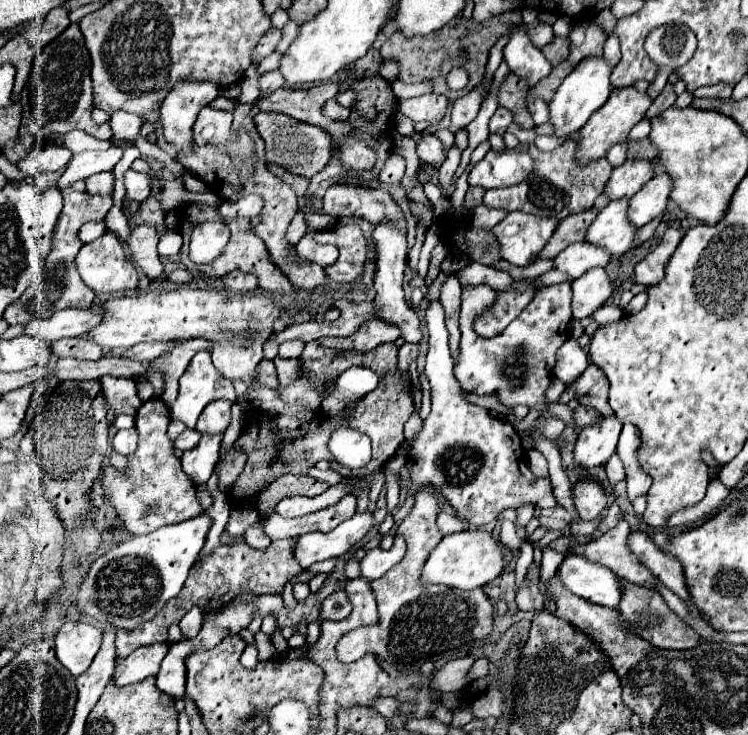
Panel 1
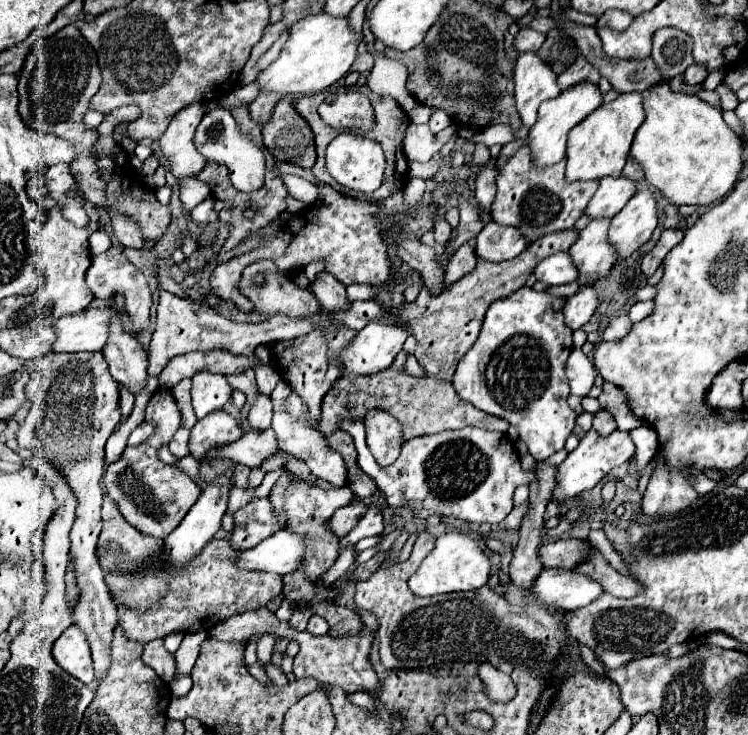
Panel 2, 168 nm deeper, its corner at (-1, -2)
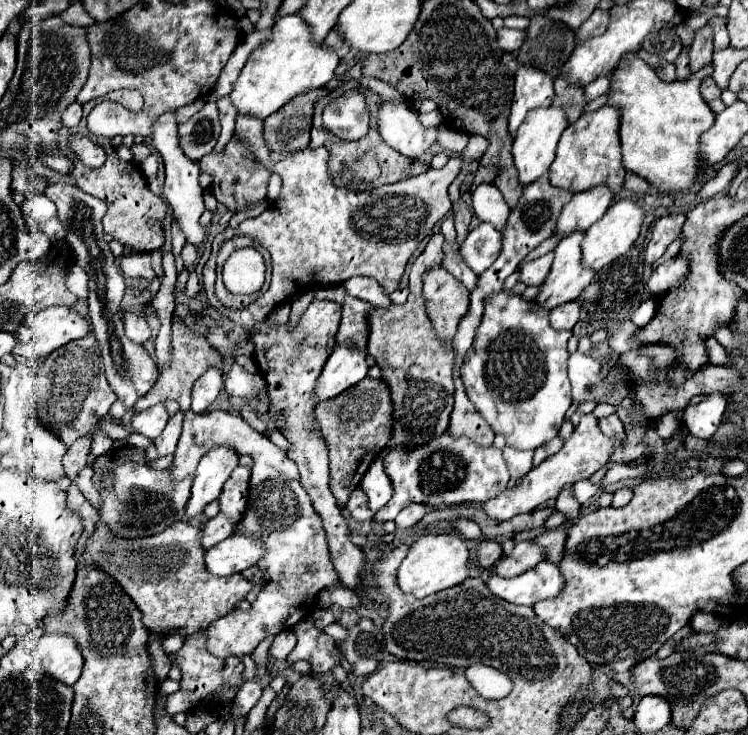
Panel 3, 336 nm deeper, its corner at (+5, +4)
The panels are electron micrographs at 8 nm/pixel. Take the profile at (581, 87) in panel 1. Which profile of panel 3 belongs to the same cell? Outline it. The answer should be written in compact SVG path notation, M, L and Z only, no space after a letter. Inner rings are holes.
M547 106L547 108L533 108L529 110L525 122L519 126L513 142L513 162L519 172L519 182L529 184L543 176L551 162L555 160L555 148L559 142L561 132L567 128L567 112L563 106Z

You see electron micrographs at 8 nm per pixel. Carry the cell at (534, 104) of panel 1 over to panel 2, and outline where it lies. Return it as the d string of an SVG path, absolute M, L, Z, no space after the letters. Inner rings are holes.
M525 52L517 58L515 66L515 100L521 122L531 128L537 120L537 108L543 100L561 94L553 70L537 58L535 52Z

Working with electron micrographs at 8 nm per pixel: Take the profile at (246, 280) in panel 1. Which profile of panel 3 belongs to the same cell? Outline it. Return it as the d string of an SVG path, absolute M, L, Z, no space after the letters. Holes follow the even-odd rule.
M325 148L301 150L275 164L275 172L283 178L283 190L277 202L261 216L243 220L235 230L227 228L213 240L213 252L203 268L203 286L209 304L223 316L243 326L247 334L269 314L273 306L291 302L299 288L315 284L343 284L351 276L375 278L387 294L399 288L405 264L415 252L417 244L431 234L431 228L451 210L447 196L449 184L461 170L463 160L451 156L449 162L435 170L427 170L415 178L387 184L373 190L359 190L357 186L333 186L327 174L329 152ZM249 236L269 250L272 278L269 290L245 308L227 308L215 296L215 260L219 248L227 238Z

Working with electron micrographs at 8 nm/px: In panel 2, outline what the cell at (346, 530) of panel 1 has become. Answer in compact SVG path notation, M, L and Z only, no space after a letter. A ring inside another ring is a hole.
M279 530L261 544L237 552L237 566L241 570L291 574L301 564L305 552L305 540L289 530Z

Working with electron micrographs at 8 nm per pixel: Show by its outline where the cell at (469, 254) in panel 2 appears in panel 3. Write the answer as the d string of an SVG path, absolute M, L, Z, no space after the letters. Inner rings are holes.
M459 200L455 206L453 206L453 212L455 212L455 230L457 230L457 244L461 244L467 234L469 234L469 222L473 218L471 210L467 208L467 204L463 200Z

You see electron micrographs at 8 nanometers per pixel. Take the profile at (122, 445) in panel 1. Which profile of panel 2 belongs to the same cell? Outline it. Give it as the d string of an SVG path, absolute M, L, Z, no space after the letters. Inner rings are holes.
M143 422L143 424L139 424L133 432L131 432L131 436L129 436L129 446L137 446L137 444L141 444L141 442L145 442L151 434L155 432L155 428L153 428L153 424L149 424L149 422Z

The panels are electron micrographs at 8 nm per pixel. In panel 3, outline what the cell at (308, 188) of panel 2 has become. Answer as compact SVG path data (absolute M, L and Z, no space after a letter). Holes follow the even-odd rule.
M239 114L237 116L237 126L235 126L235 134L239 134L239 138L243 136L243 142L247 142L249 150L255 154L255 158L259 158L259 162L273 170L275 162L269 158L269 150L263 142L263 120L251 114Z

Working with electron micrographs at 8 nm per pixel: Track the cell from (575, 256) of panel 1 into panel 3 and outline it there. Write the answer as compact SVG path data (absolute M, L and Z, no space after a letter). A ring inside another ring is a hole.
M553 252L537 258L537 260L531 260L531 262L525 262L521 266L521 282L525 282L527 286L541 286L547 278L547 274L551 272L551 264L553 264Z

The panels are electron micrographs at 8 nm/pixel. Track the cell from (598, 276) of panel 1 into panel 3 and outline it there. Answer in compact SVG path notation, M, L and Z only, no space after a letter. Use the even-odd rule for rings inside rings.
M577 300L559 304L557 308L551 310L551 326L571 330L575 326L575 322L579 320L579 312L581 312L581 304Z

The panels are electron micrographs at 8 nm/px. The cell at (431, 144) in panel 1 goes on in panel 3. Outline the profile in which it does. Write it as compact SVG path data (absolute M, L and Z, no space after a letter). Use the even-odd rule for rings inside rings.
M383 102L379 108L379 132L381 138L409 158L421 158L425 150L429 150L443 130L445 124L435 128L425 128L419 122L415 110L409 108L407 102Z

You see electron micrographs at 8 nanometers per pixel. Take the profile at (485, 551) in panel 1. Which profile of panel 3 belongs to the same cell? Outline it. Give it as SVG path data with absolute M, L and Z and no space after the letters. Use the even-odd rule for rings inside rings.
M427 534L411 544L407 558L401 562L397 580L403 592L425 598L449 586L457 586L469 578L469 550L457 534Z

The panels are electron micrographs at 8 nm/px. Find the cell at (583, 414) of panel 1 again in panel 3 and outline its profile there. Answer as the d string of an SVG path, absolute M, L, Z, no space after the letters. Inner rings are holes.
M617 414L599 418L599 428L601 428L601 432L603 432L605 436L621 436L621 438L625 438L623 424L621 424L621 420L619 420Z

